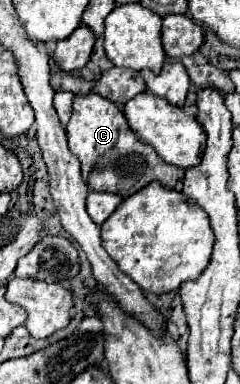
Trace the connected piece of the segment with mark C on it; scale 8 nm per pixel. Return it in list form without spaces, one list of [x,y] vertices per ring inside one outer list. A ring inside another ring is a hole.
[[[85,94],[73,98],[73,114],[67,124],[67,136],[69,150],[79,158],[81,174],[91,190],[111,190],[113,194],[121,194],[123,198],[127,198],[135,194],[135,190],[147,186],[151,180],[163,182],[165,188],[173,188],[177,184],[175,166],[163,162],[151,146],[143,144],[129,128],[117,104],[99,94]]]

